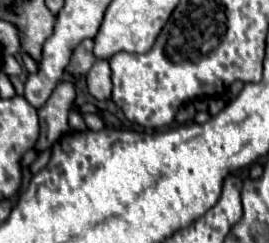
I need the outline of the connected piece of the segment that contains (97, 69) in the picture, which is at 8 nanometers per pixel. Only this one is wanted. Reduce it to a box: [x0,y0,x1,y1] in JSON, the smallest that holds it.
[87,60,111,100]

